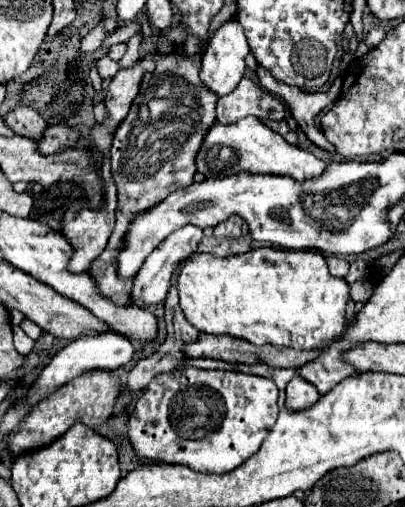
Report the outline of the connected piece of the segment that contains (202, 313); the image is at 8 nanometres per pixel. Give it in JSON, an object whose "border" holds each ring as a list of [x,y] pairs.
{"border":[[[264,247],[226,259],[218,259],[214,255],[198,255],[184,261],[178,275],[178,293],[186,319],[202,333],[230,335],[256,347],[274,345],[292,349],[324,349],[330,341],[344,333],[344,309],[350,299],[350,285],[344,279],[332,277],[328,273],[322,253]]]}

